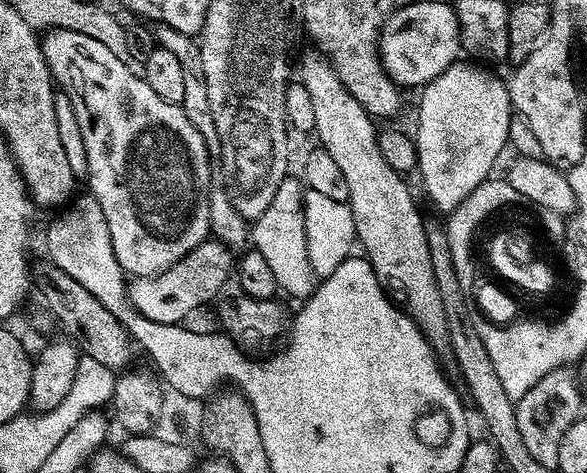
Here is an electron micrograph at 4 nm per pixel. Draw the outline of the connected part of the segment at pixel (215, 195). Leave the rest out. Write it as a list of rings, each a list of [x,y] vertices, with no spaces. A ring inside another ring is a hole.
[[[157,24],[154,29],[155,42],[179,60],[184,82],[184,97],[181,102],[182,110],[188,116],[188,121],[200,132],[204,139],[205,149],[210,157],[210,190],[208,191],[208,219],[213,240],[222,242],[231,251],[242,251],[248,245],[248,223],[243,220],[240,211],[230,198],[230,192],[226,189],[226,180],[222,174],[222,162],[220,151],[219,133],[216,131],[215,119],[208,102],[208,87],[204,78],[204,63],[200,57],[199,44],[195,38],[187,33],[176,31],[175,28],[164,24]]]

